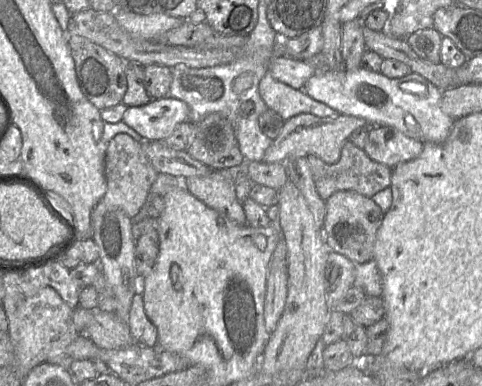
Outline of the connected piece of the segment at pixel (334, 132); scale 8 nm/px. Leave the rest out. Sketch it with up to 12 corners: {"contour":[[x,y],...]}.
{"contour":[[355,116],[286,120],[263,162],[313,154],[336,163],[343,144],[368,125]]}

